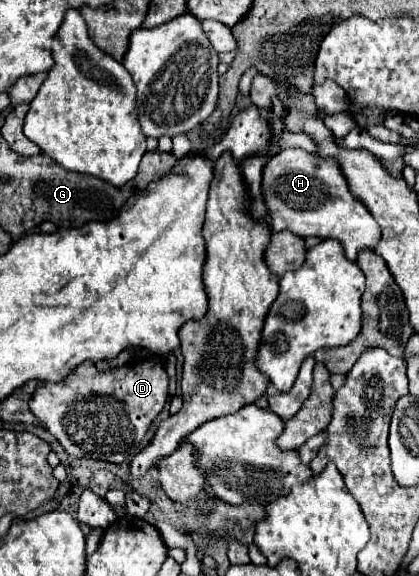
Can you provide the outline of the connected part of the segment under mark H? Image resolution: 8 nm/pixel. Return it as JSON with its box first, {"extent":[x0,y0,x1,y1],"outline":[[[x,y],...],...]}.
{"extent":[263,149,381,261],"outline":[[[283,149],[275,157],[269,159],[263,173],[263,197],[271,215],[271,229],[273,231],[291,231],[299,237],[321,237],[321,239],[337,239],[343,243],[345,255],[349,261],[357,259],[357,253],[363,249],[375,249],[377,241],[381,239],[381,229],[369,209],[353,197],[345,175],[339,169],[337,159],[333,157],[319,157],[317,153],[307,153],[303,149]]]}

